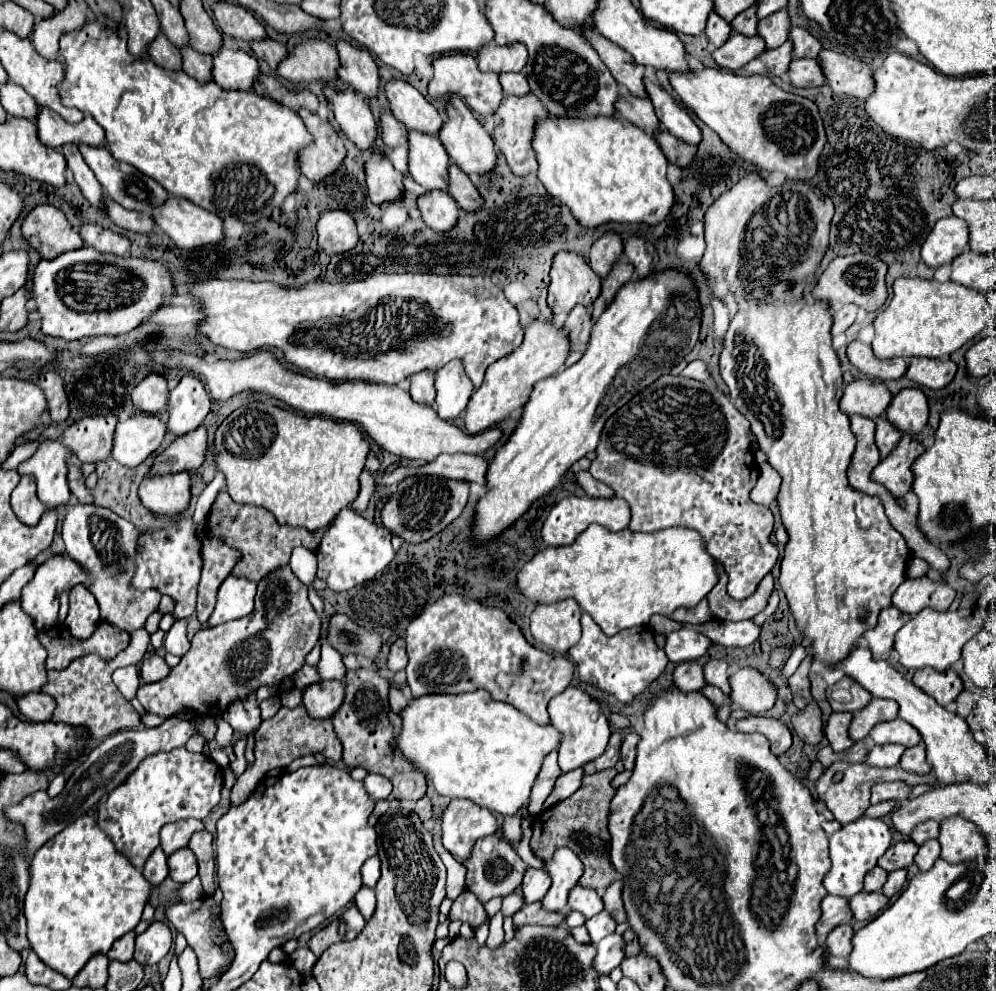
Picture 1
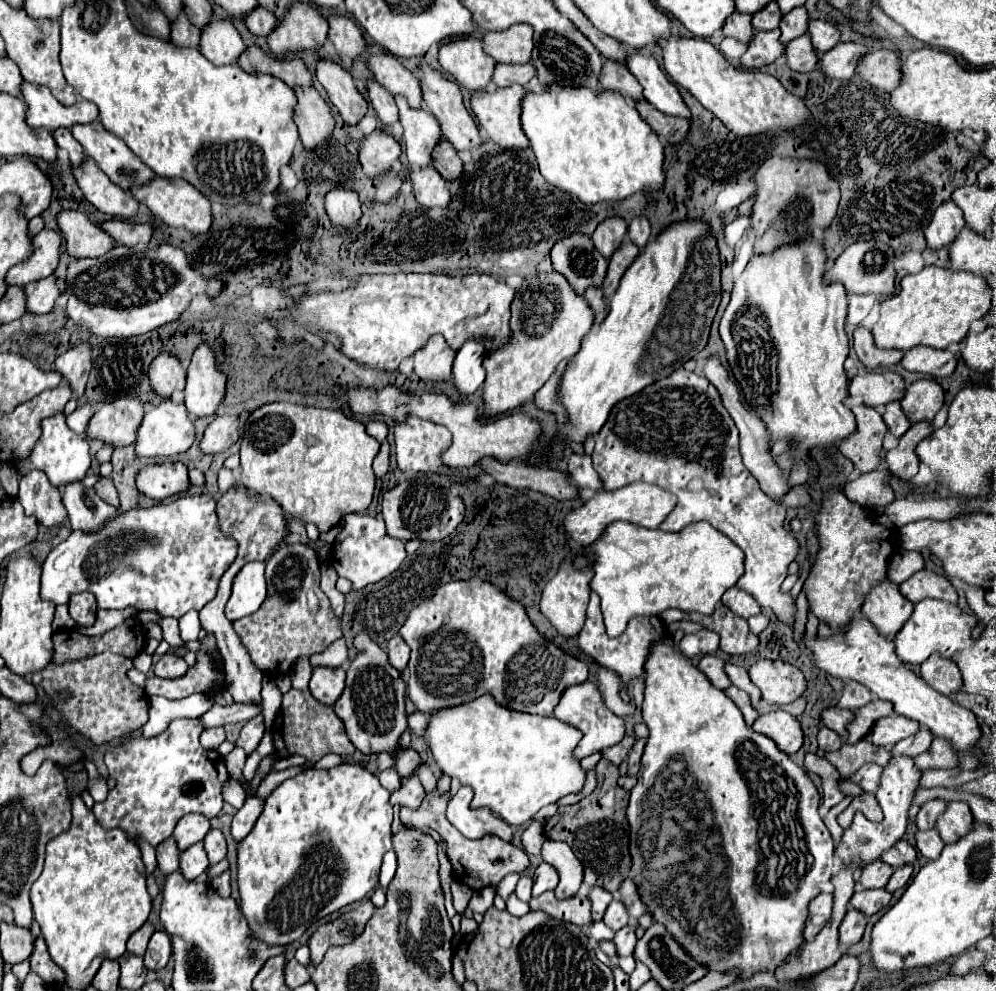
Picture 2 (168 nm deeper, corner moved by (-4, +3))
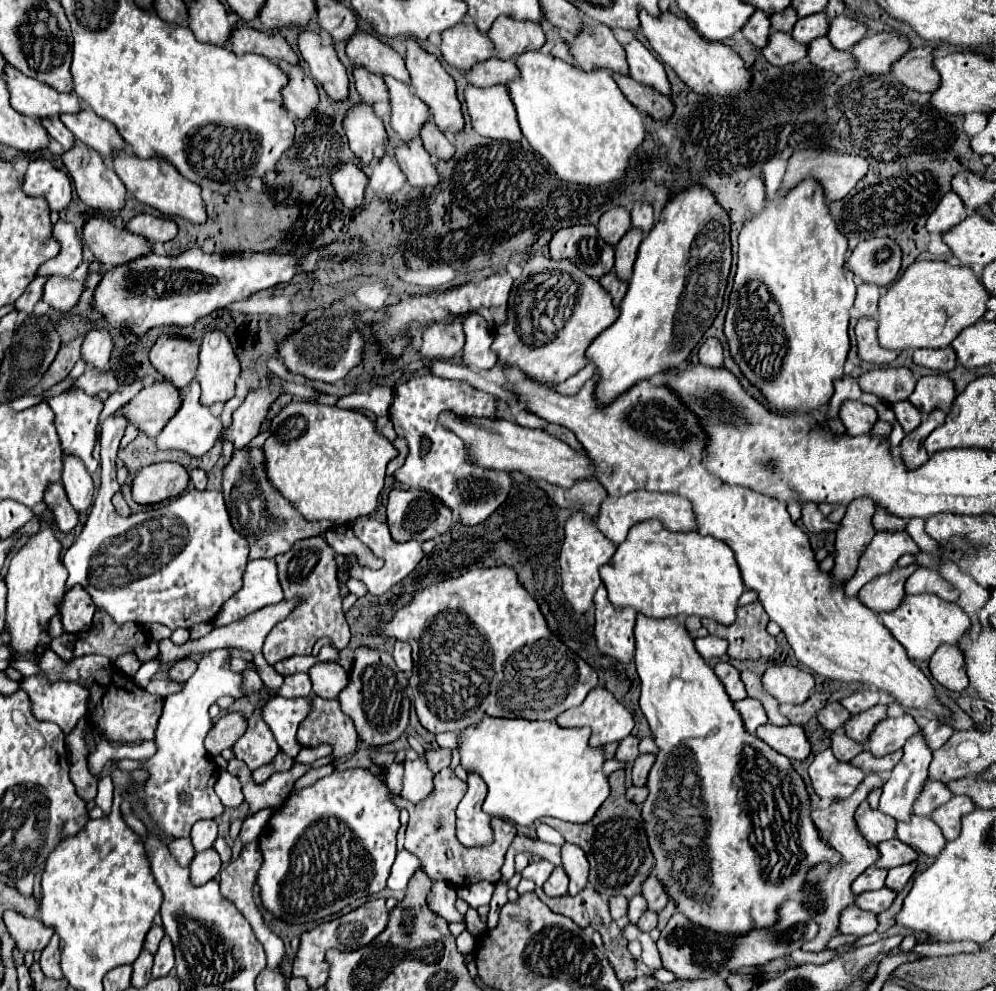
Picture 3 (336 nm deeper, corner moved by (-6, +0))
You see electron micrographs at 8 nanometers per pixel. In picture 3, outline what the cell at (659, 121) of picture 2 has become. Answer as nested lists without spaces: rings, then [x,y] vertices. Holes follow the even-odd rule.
[[[612,73],[612,77],[618,83],[618,87],[622,89],[622,93],[626,95],[626,99],[634,107],[638,107],[640,111],[652,115],[656,121],[670,119],[670,115],[674,113],[674,105],[672,105],[668,95],[658,95],[658,91],[654,91],[650,87],[644,87],[642,83],[632,79],[630,75]]]

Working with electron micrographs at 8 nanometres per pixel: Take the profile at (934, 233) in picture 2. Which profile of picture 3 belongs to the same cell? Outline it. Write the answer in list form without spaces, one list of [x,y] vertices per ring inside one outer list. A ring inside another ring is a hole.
[[[948,191],[934,209],[934,213],[928,217],[926,229],[930,233],[944,233],[954,225],[958,225],[962,219],[966,219],[966,215],[968,211],[962,205],[962,199],[954,191]]]

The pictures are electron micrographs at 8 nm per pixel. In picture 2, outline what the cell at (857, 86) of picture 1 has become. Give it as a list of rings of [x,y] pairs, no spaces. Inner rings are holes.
[[[892,50],[868,52],[860,58],[856,74],[868,84],[884,92],[892,92],[900,84],[900,58]]]

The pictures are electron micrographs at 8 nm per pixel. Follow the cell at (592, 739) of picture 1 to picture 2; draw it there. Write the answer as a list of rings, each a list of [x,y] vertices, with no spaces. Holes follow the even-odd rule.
[[[584,682],[584,684],[578,684],[578,686],[572,686],[572,688],[564,690],[564,696],[560,698],[558,706],[554,708],[554,716],[558,720],[578,728],[584,734],[582,740],[578,742],[578,746],[574,748],[576,760],[582,760],[584,756],[594,754],[594,752],[602,752],[604,748],[610,748],[610,746],[614,746],[616,742],[620,742],[624,738],[624,720],[614,716],[606,708],[598,688],[592,682]]]

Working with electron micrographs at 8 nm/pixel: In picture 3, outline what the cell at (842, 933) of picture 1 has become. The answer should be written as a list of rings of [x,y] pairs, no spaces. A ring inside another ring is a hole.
[[[856,903],[848,905],[842,915],[840,915],[840,933],[844,935],[868,935],[872,931],[876,931],[878,927],[878,919],[874,913],[870,911],[862,911],[856,907]]]

